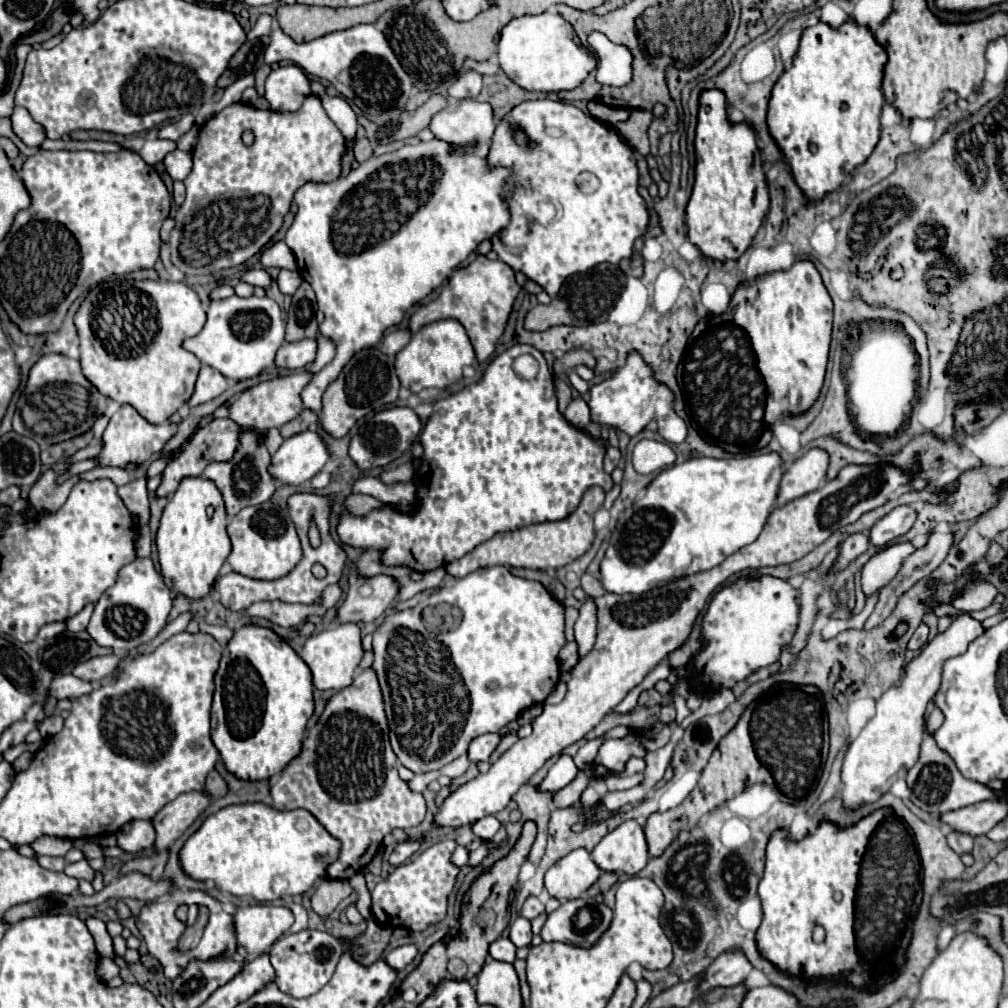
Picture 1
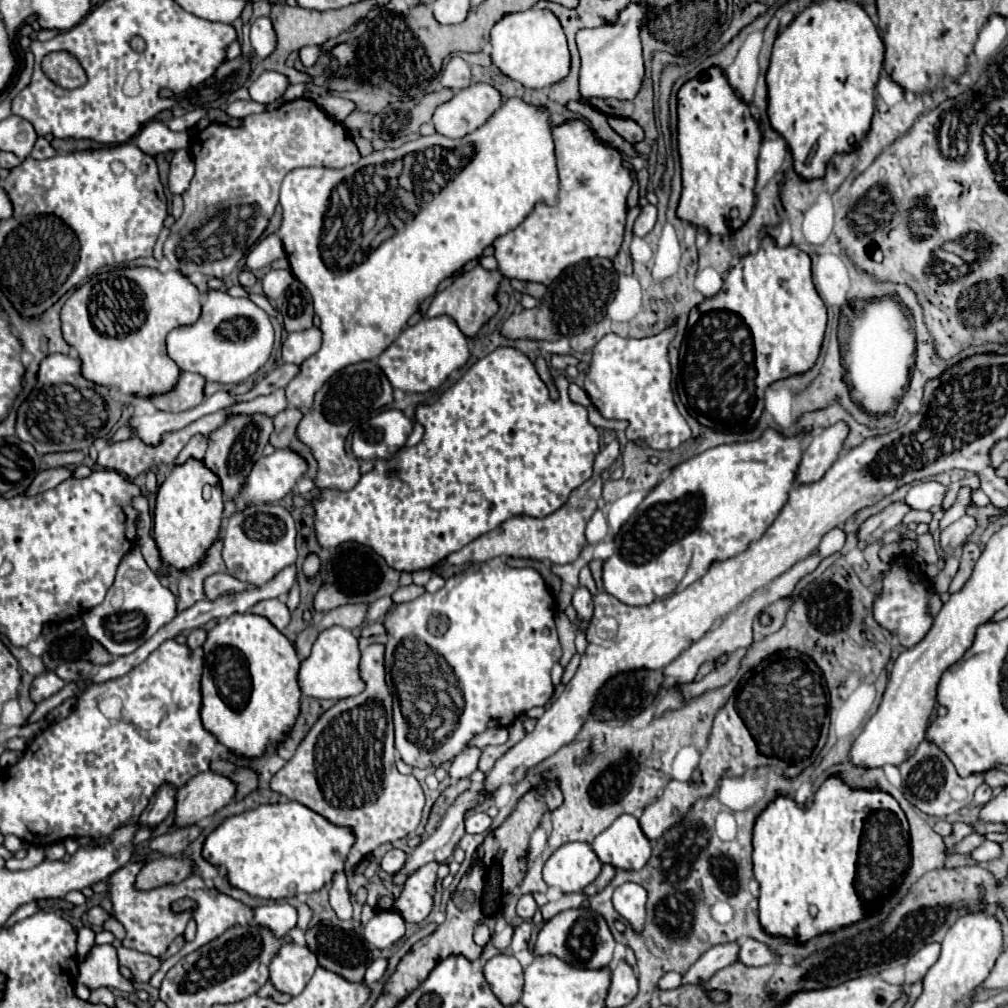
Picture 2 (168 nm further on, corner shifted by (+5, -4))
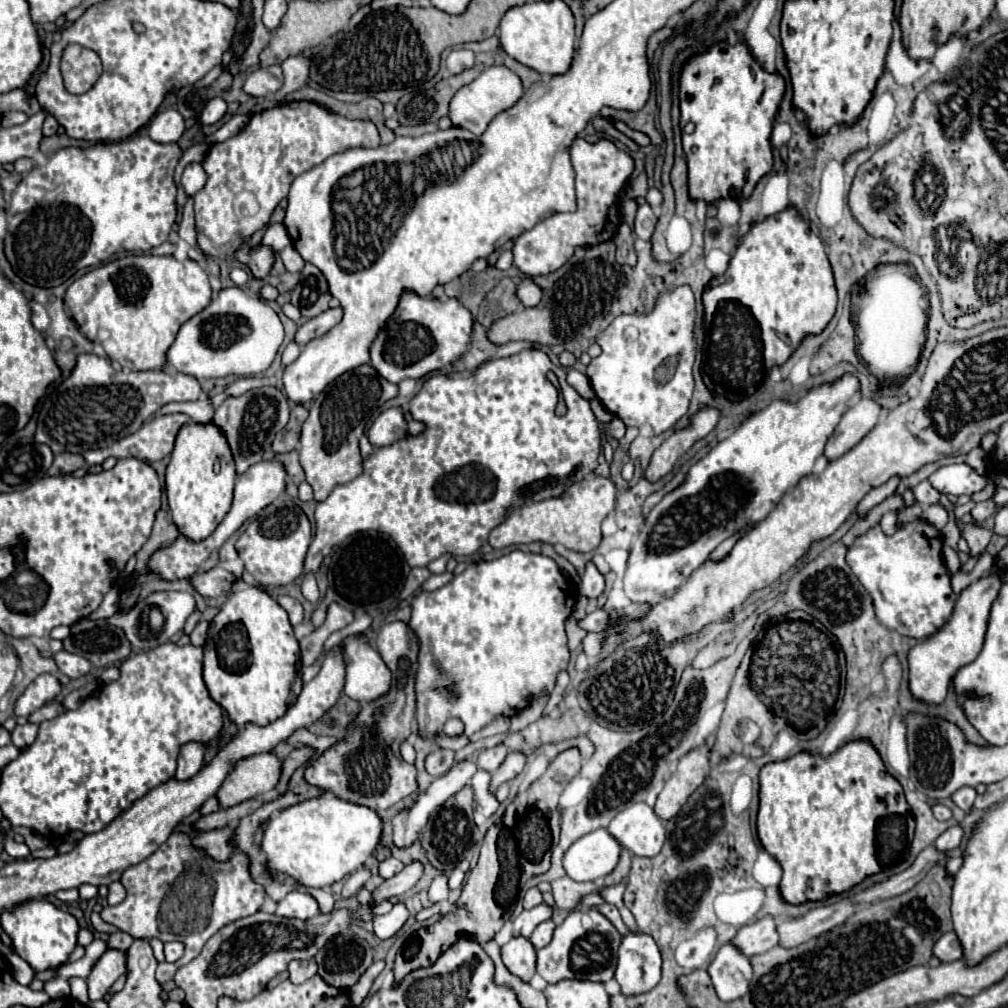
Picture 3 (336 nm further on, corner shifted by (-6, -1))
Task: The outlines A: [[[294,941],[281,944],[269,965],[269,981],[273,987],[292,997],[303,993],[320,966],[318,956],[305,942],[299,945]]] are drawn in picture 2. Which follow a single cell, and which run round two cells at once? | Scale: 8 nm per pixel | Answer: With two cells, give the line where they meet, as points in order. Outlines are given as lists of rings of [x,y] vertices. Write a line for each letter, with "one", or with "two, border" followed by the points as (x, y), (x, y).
A: one

